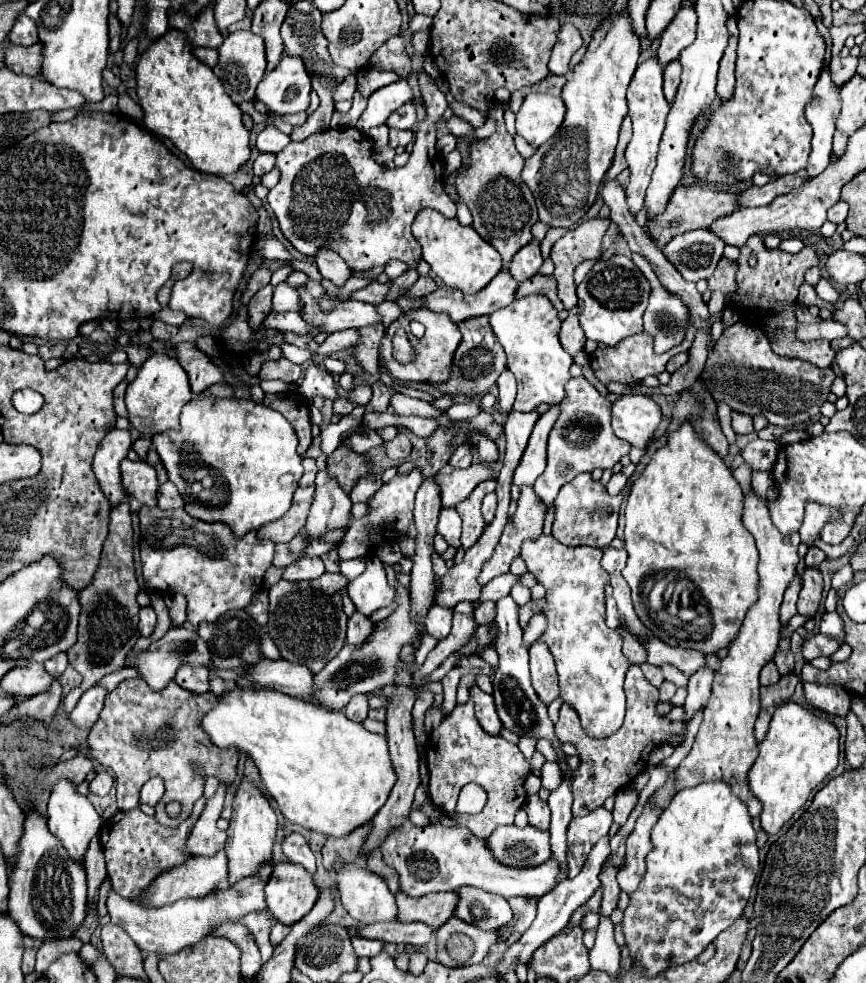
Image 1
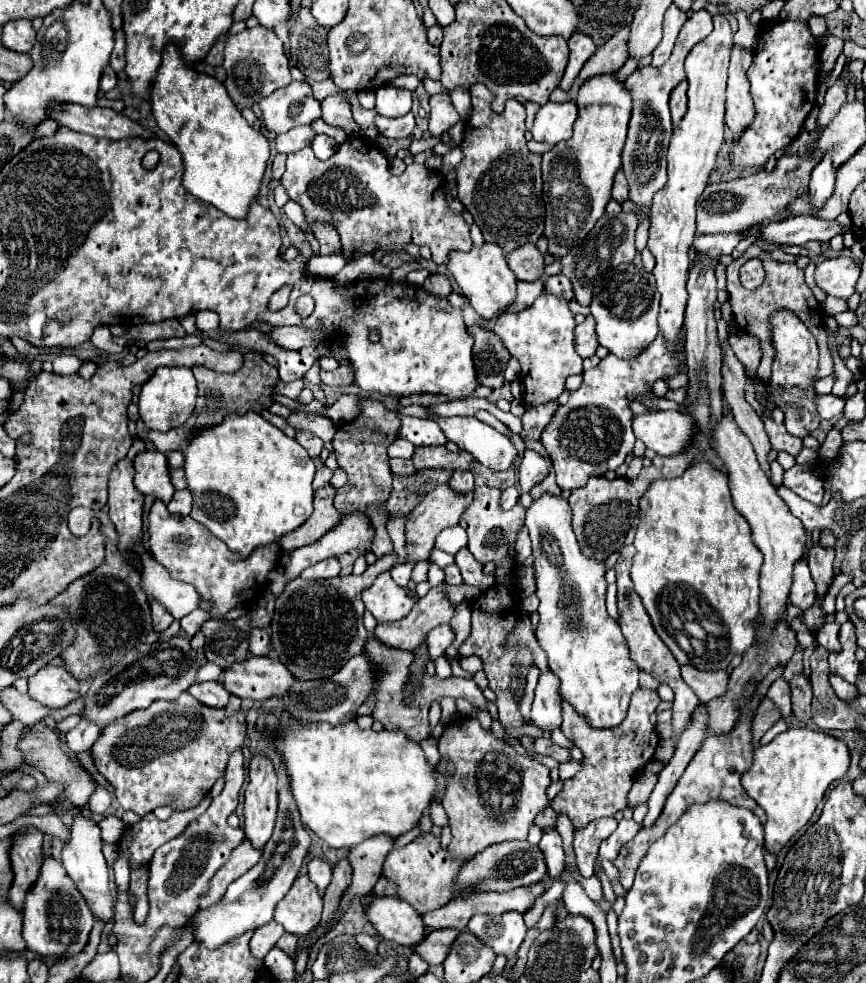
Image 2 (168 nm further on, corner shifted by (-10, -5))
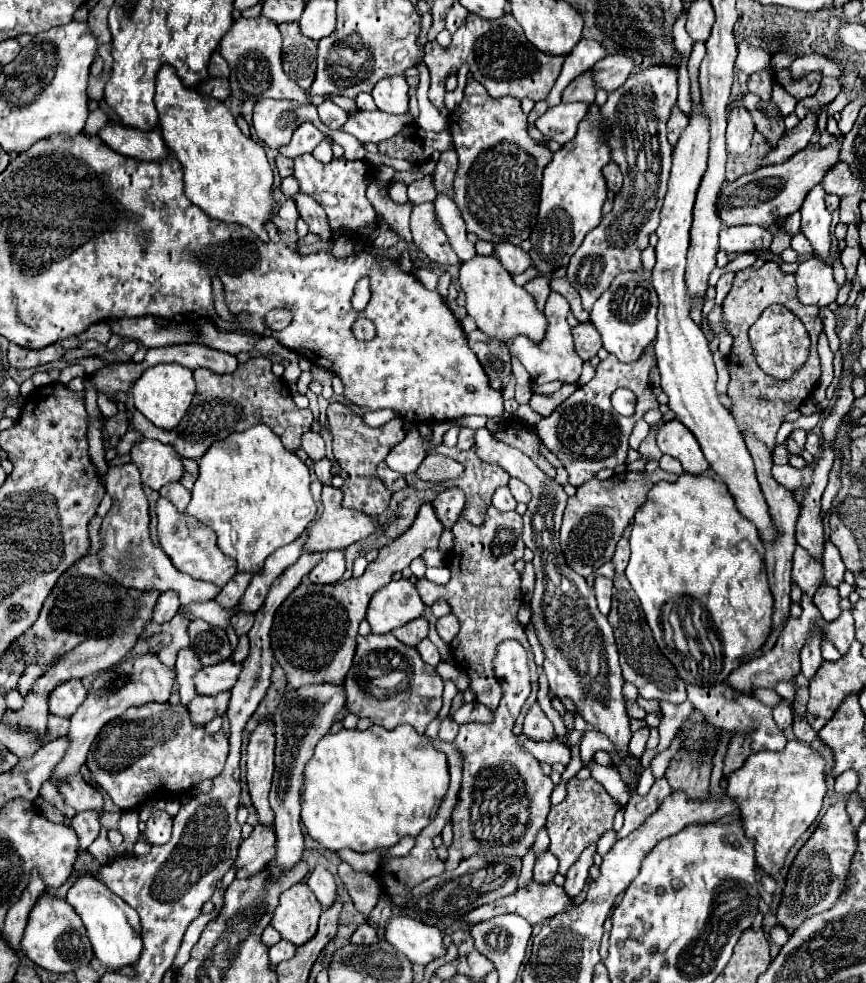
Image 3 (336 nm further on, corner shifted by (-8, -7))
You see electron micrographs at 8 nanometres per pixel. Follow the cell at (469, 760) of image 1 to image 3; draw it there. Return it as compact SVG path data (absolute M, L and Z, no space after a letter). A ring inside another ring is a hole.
M502 641L498 645L496 657L492 661L494 675L498 679L504 695L500 701L500 707L494 711L494 719L490 723L464 723L460 725L460 733L454 739L454 745L464 755L464 777L462 787L458 793L458 803L452 811L452 831L454 841L448 847L448 859L446 869L456 869L456 865L472 855L482 857L524 857L540 831L540 827L546 821L546 815L550 811L550 793L554 789L554 783L550 777L542 773L540 763L518 743L518 737L512 733L514 721L531 693L530 671L528 671L528 657L524 647L518 641Z

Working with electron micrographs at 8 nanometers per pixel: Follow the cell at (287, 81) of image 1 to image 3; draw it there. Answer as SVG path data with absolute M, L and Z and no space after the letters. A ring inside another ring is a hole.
M260 99L254 105L252 127L256 131L256 137L270 149L280 149L288 145L292 133L304 121L312 121L316 127L322 125L314 105L272 99Z

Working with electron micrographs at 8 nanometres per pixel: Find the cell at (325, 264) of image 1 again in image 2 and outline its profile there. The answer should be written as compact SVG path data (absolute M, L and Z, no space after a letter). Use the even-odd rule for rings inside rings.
M316 225L316 239L320 241L320 253L322 255L336 255L342 253L342 245L338 239L338 233L330 225Z

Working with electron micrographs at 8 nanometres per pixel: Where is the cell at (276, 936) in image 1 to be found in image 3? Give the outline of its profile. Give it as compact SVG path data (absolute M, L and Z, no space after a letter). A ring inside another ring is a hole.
M282 939L282 941L278 941L276 945L270 947L270 963L278 965L278 963L290 959L294 953L296 953L296 945L292 945L292 943Z

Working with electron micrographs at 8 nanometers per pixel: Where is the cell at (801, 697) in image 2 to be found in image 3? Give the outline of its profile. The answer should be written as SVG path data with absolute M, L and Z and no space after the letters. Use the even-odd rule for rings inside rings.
M800 715L794 717L792 727L794 727L794 735L796 735L798 741L802 741L802 743L812 743L812 741L816 739L816 731L814 731L814 729L808 725L808 721L806 721L804 717L800 717Z

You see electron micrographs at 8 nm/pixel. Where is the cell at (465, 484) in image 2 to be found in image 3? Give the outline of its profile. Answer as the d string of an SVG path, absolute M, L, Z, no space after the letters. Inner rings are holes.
M458 489L442 491L432 501L432 507L440 515L440 523L444 525L444 529L450 529L464 509L464 493L460 493Z

